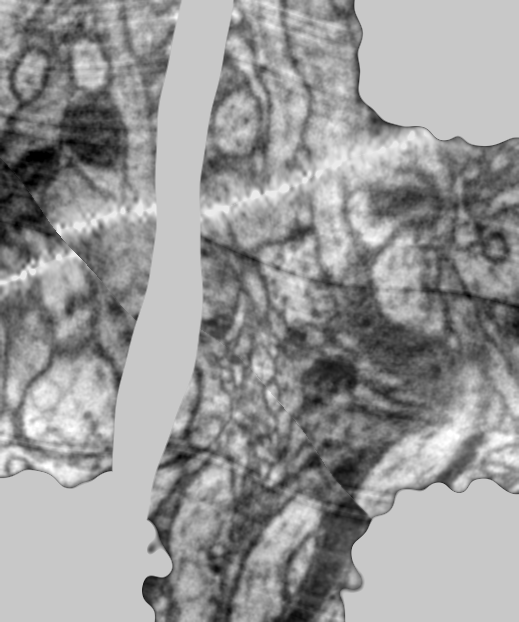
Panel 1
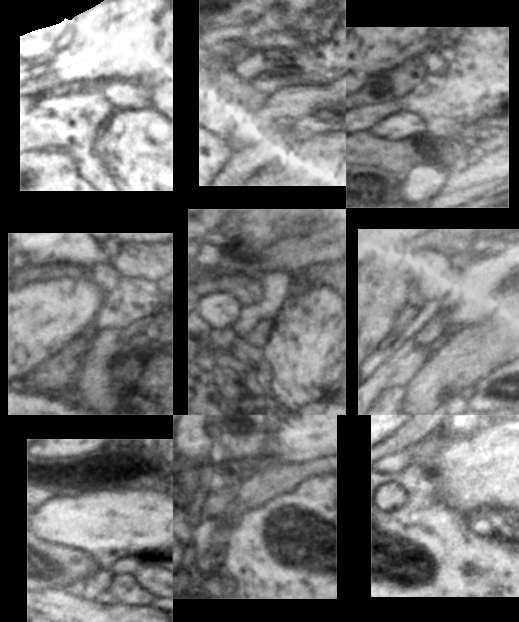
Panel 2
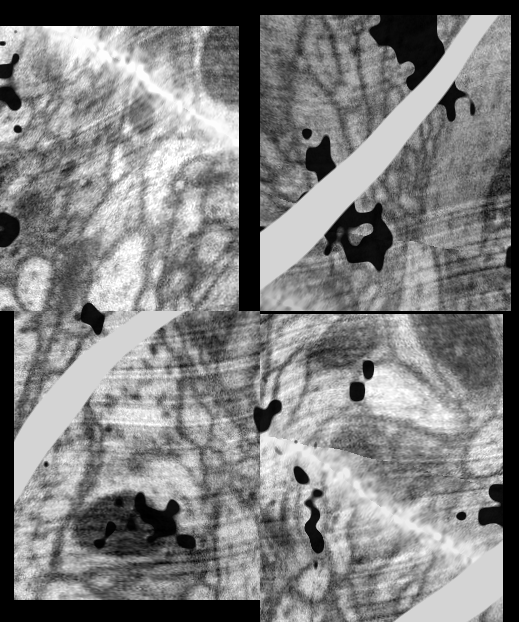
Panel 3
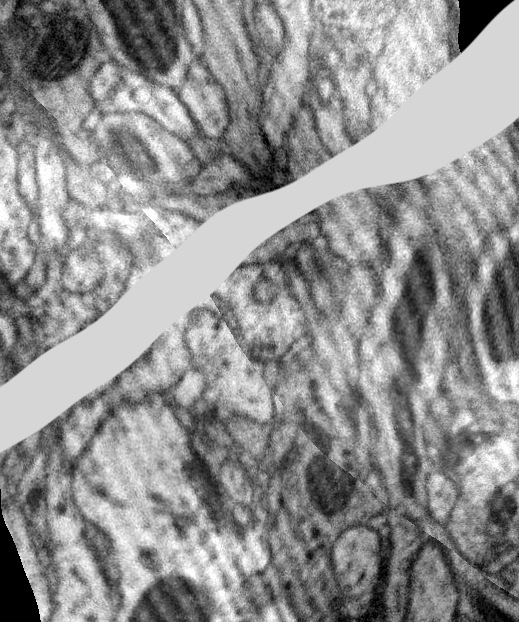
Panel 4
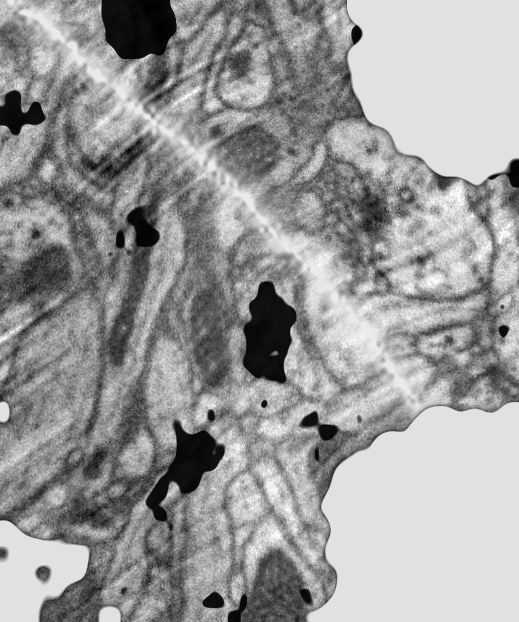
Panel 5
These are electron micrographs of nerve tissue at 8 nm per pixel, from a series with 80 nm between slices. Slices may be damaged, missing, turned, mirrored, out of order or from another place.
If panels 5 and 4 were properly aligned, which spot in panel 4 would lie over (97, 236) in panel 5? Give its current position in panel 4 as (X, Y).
(463, 373)

